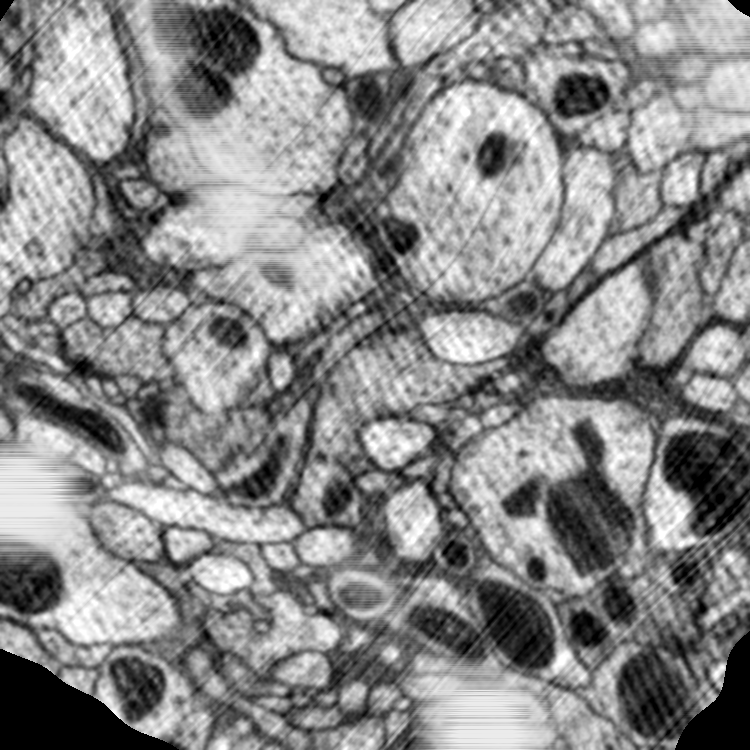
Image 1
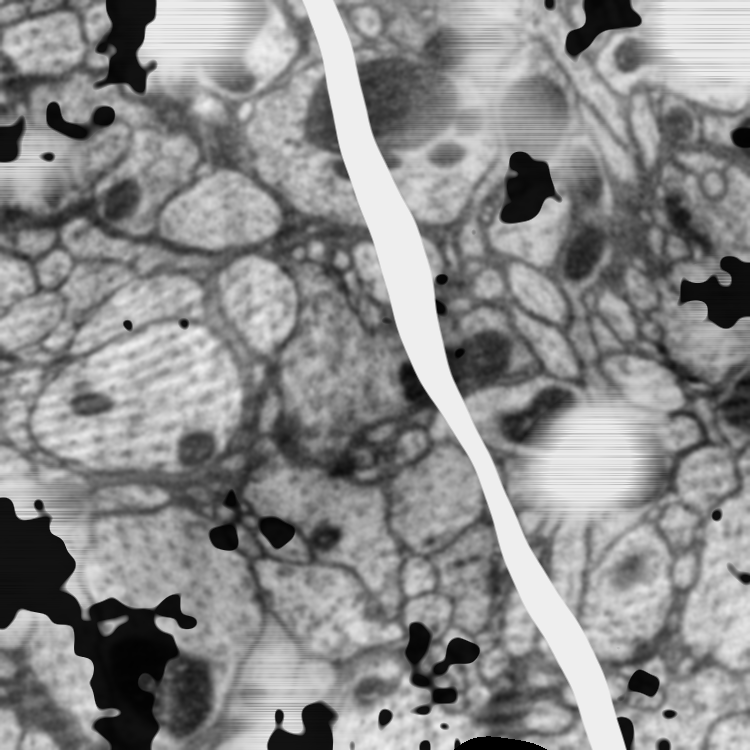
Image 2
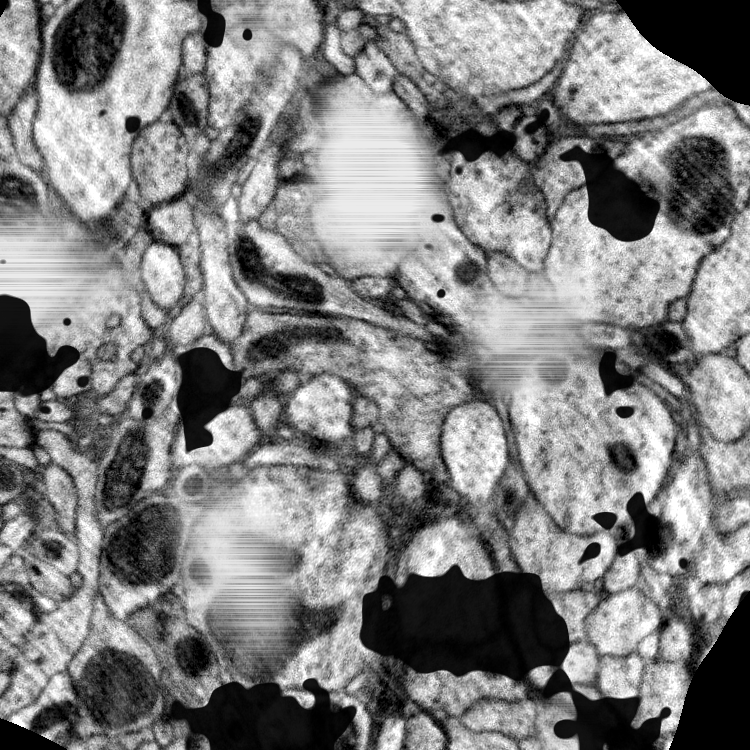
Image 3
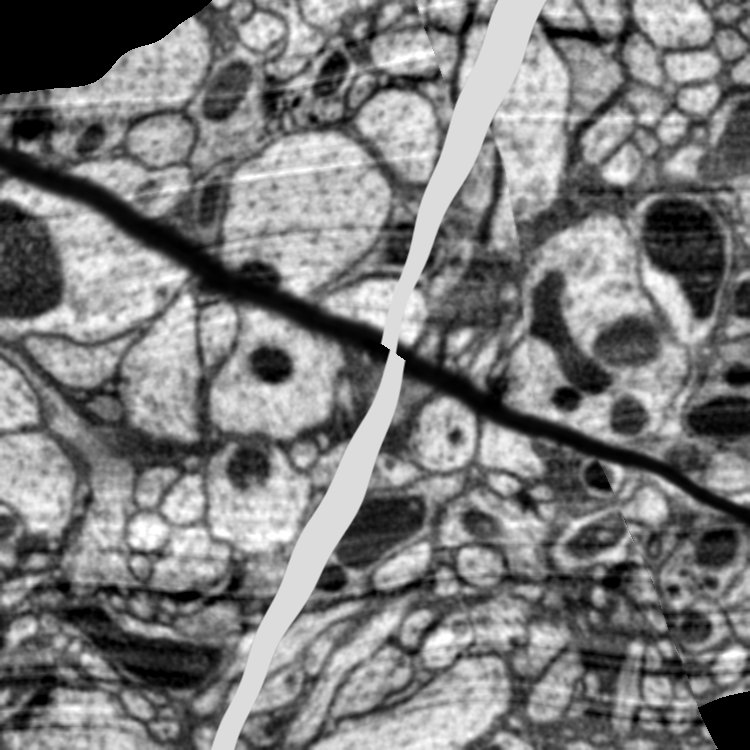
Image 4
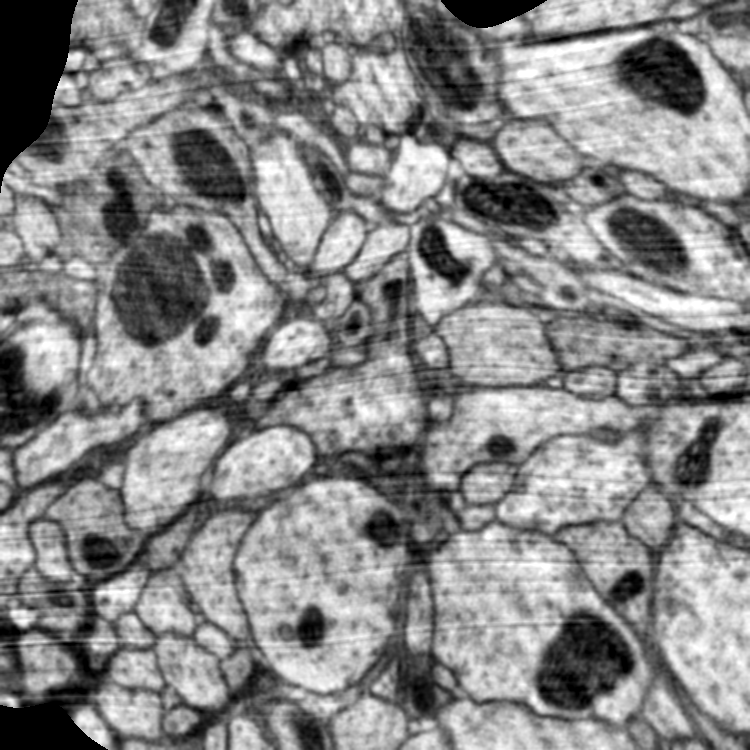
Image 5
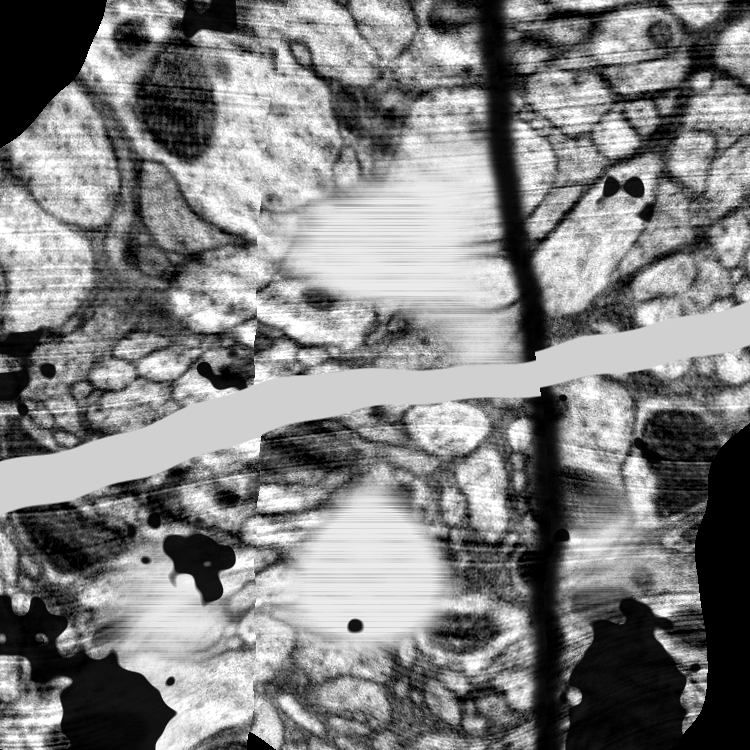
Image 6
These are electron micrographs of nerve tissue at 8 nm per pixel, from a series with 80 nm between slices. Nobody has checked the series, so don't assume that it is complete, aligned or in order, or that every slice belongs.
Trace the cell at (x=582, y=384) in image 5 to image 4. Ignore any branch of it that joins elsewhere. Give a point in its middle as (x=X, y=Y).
(x=186, y=503)

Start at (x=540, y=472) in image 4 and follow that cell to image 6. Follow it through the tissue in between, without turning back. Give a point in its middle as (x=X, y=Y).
(x=484, y=478)

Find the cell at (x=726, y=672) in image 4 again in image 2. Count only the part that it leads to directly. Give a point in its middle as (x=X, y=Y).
(x=630, y=59)

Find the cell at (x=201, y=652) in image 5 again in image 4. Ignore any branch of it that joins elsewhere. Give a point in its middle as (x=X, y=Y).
(x=410, y=45)

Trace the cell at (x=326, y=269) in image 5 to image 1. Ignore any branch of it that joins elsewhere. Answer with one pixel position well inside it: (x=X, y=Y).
(x=327, y=546)

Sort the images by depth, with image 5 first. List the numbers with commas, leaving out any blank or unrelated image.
5, 2, 3, 1, 6, 4

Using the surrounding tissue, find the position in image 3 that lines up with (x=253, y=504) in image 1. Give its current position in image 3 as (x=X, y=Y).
(x=238, y=276)

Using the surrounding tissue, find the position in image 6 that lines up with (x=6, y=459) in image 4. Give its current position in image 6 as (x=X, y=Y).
(x=41, y=245)

